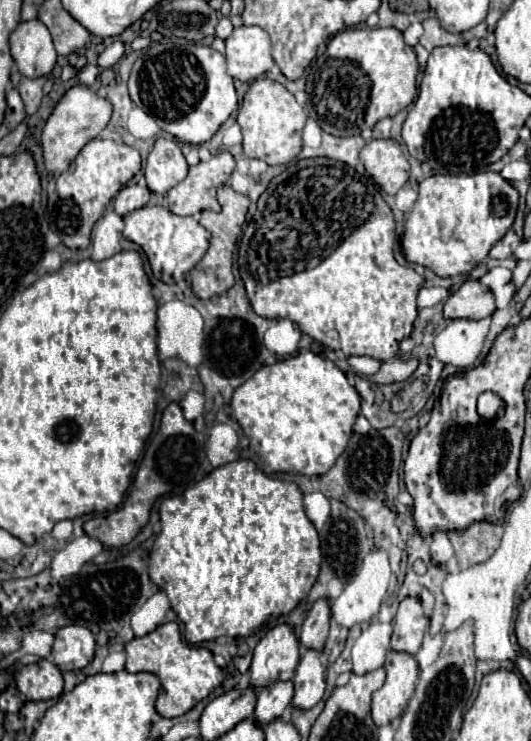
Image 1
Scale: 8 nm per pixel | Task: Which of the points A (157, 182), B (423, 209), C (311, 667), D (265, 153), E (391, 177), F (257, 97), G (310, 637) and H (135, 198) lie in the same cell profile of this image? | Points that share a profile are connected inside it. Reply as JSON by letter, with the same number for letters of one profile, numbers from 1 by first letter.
{"A":1,"B":2,"C":3,"D":4,"E":5,"F":4,"G":6,"H":7}

